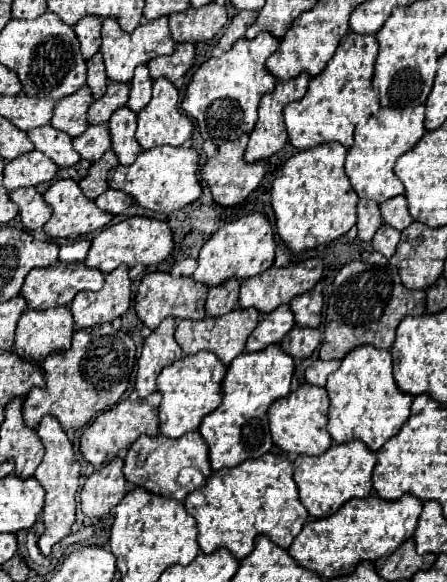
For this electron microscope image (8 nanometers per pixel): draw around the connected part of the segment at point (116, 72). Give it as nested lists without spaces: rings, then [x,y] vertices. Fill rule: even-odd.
[[[111,17],[103,19],[103,27],[101,27],[101,53],[103,53],[103,61],[105,61],[107,79],[111,79],[111,81],[129,83],[133,79],[133,69],[137,65],[147,65],[153,57],[171,55],[173,51],[175,51],[175,41],[173,41],[173,37],[169,33],[167,17],[159,17],[157,21],[143,23],[133,33],[125,33],[117,25],[117,21],[113,21]]]

